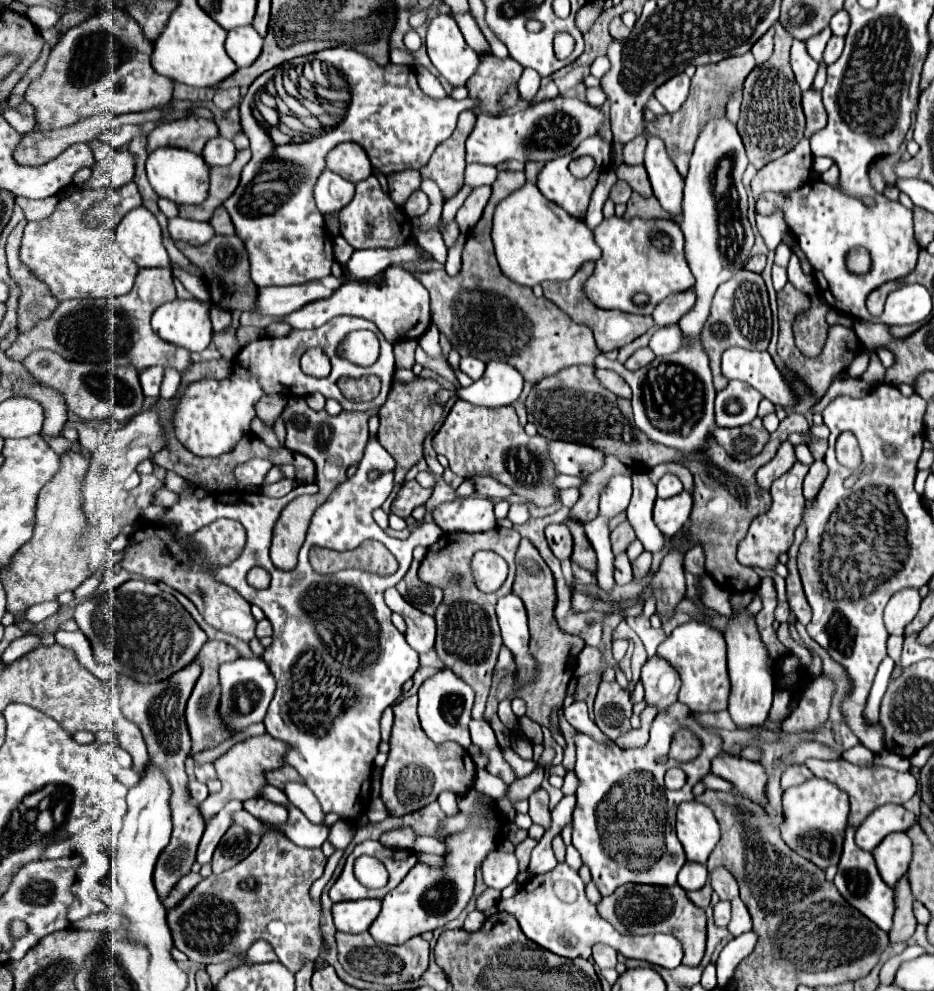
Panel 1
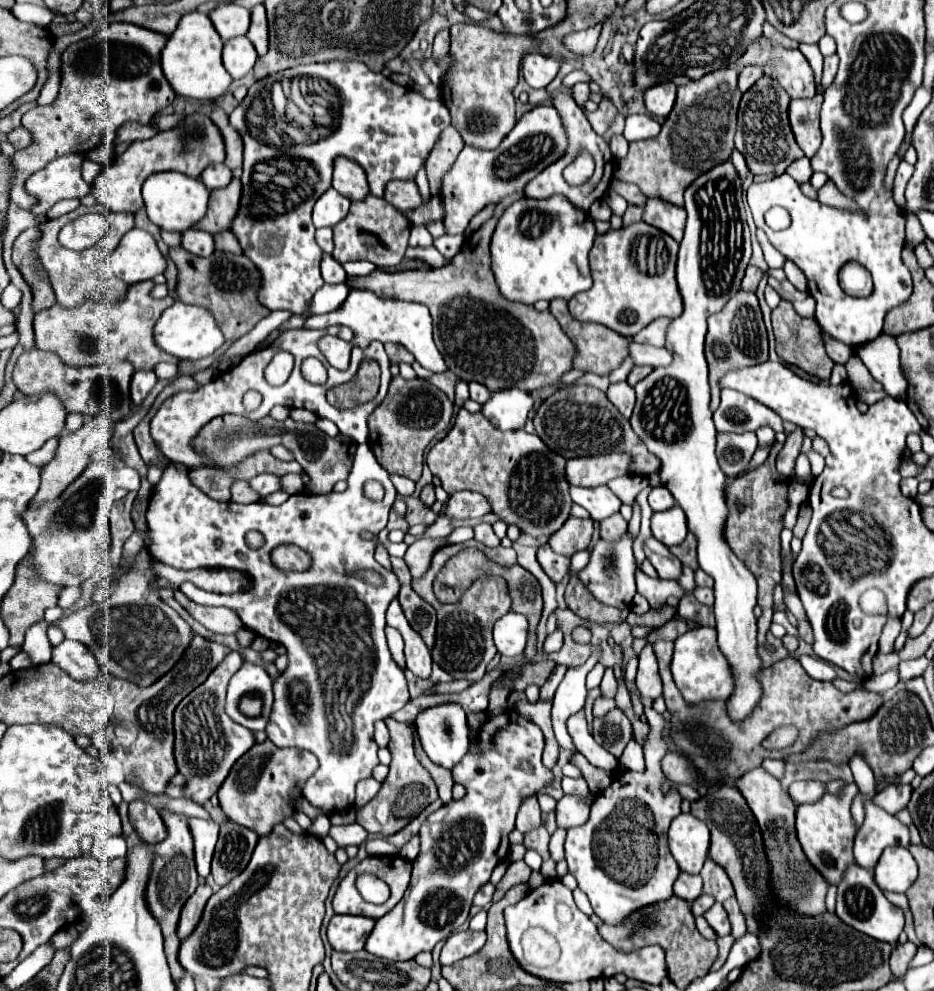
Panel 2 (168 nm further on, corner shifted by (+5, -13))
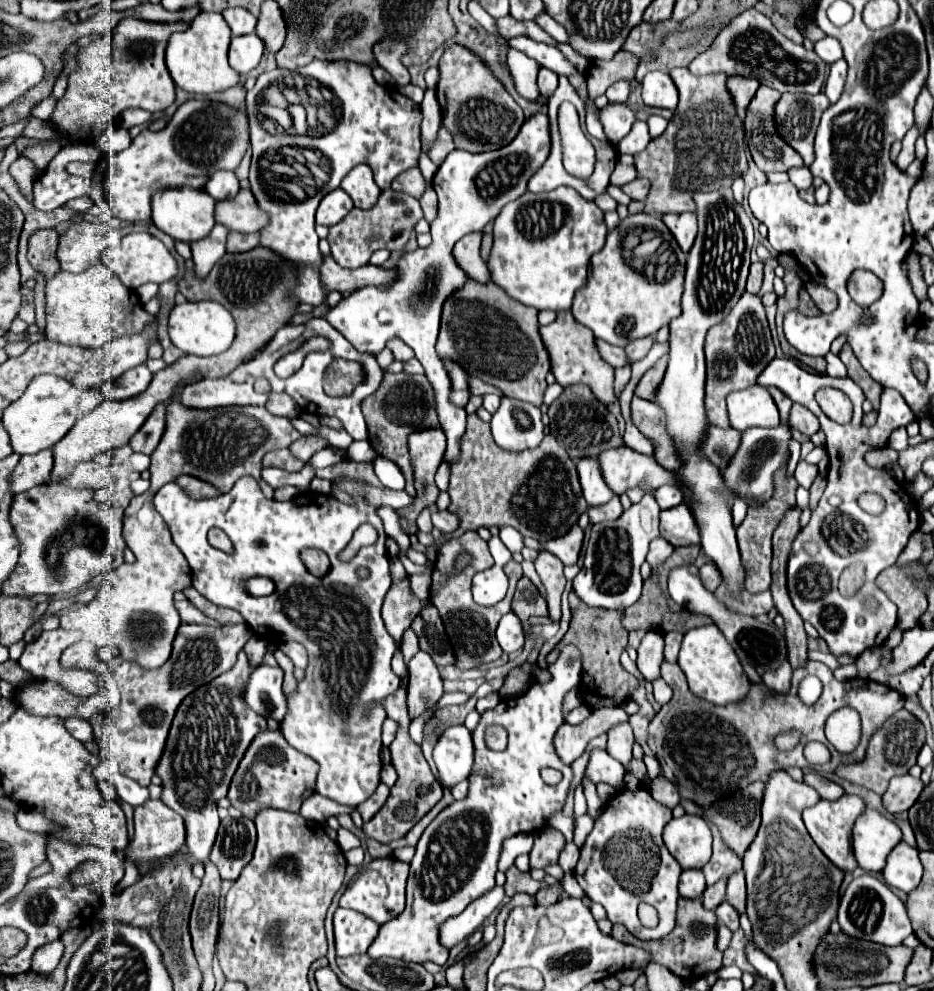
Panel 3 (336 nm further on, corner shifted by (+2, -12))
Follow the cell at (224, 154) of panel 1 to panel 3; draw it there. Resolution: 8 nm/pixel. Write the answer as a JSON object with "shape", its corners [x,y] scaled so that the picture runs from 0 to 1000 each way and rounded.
{"shape":[[[229,174],[229,178],[225,178],[221,190],[218,190],[229,202],[242,202],[253,198],[253,194],[257,192],[255,180],[251,178],[251,174]]]}

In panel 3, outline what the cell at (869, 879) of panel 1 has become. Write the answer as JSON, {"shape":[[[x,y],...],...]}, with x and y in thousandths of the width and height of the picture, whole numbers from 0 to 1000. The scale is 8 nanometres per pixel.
{"shape":[[[923,882],[908,892],[904,904],[899,906],[897,930],[899,930],[901,940],[906,940],[908,945],[936,949],[946,955],[961,955],[961,953],[966,953],[966,949],[970,945],[976,942],[970,914],[951,894],[946,894],[934,882]]]}

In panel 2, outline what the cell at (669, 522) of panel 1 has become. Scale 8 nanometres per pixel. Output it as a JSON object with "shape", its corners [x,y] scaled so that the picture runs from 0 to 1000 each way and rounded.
{"shape":[[[723,510],[714,516],[699,518],[697,536],[699,536],[699,542],[714,552],[731,548],[731,544],[736,542],[736,524],[733,524],[731,514]]]}

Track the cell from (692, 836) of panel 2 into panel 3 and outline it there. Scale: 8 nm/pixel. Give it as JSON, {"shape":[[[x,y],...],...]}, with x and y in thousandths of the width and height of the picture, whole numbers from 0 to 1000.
{"shape":[[[732,821],[713,831],[711,852],[732,878],[752,876],[762,862],[762,840],[749,823]]]}

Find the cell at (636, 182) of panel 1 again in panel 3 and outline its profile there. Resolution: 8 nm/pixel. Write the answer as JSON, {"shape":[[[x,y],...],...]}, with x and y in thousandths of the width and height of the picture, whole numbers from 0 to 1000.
{"shape":[[[681,180],[675,186],[666,188],[666,194],[672,196],[677,202],[692,202],[694,192],[696,192],[696,184],[694,182],[685,182],[685,180]]]}

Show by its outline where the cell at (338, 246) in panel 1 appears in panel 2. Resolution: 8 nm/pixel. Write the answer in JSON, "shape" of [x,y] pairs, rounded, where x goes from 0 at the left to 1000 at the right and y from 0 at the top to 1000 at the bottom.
{"shape":[[[378,263],[378,265],[367,265],[367,271],[374,277],[395,277],[401,271],[401,267],[397,263]]]}

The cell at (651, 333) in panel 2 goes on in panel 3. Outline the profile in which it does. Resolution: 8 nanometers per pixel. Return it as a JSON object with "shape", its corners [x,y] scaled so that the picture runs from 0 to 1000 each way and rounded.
{"shape":[[[690,339],[685,343],[677,343],[672,349],[670,349],[670,357],[672,357],[672,363],[675,367],[690,361],[694,357],[694,353],[698,351],[698,347],[702,345],[702,339]]]}

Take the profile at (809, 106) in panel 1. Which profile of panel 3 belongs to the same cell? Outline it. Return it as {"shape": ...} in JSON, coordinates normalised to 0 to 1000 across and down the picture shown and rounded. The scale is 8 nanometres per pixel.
{"shape":[[[880,93],[874,97],[837,95],[831,105],[833,133],[852,153],[857,153],[863,168],[872,163],[872,135],[887,105],[889,103]]]}

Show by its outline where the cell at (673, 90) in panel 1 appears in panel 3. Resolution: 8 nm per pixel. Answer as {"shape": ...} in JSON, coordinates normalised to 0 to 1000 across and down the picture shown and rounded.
{"shape":[[[711,73],[692,75],[687,81],[687,101],[692,107],[724,111],[726,91],[717,75],[711,75]]]}

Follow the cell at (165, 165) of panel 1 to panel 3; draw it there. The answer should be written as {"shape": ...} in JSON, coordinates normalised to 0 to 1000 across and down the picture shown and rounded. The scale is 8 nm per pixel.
{"shape":[[[173,190],[163,198],[163,224],[186,242],[208,244],[218,240],[229,228],[229,200],[210,190]]]}

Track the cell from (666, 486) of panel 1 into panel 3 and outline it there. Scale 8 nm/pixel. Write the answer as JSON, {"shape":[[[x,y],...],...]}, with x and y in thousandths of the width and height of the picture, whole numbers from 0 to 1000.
{"shape":[[[711,488],[707,490],[702,496],[700,496],[700,503],[704,507],[704,511],[709,515],[715,515],[715,513],[722,513],[726,509],[730,509],[730,496],[726,490],[722,488]]]}

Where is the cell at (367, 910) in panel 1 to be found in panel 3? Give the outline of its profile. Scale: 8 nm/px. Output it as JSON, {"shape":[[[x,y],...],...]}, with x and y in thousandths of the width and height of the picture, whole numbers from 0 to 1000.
{"shape":[[[362,916],[358,922],[358,947],[360,947],[360,963],[377,965],[394,959],[398,949],[405,942],[405,932],[394,924],[381,918]]]}

